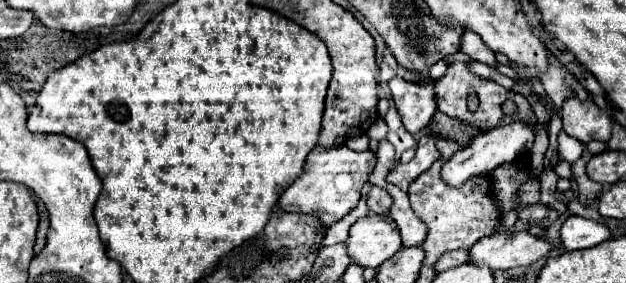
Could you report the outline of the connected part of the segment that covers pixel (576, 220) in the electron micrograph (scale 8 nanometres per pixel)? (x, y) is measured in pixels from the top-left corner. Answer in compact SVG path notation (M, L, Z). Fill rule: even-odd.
M572 215L562 225L560 237L562 237L562 247L566 251L576 251L604 243L606 239L610 239L610 229L602 221Z

